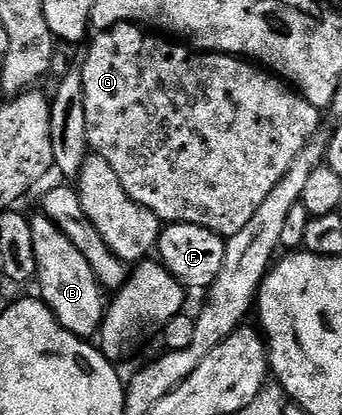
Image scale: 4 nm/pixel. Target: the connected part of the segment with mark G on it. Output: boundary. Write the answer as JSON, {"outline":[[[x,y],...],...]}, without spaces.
{"outline":[[[121,22],[110,30],[95,33],[89,39],[90,51],[86,54],[86,60],[81,61],[80,64],[83,72],[87,144],[93,153],[104,156],[104,160],[108,160],[108,165],[112,168],[112,172],[116,172],[116,177],[124,187],[124,192],[128,192],[130,199],[148,208],[148,212],[155,214],[163,224],[172,222],[196,224],[200,228],[210,230],[213,234],[221,234],[225,239],[231,238],[236,236],[236,232],[240,232],[240,228],[244,228],[244,224],[248,224],[248,220],[252,220],[253,214],[260,209],[260,204],[264,204],[268,192],[272,192],[272,188],[280,184],[280,176],[288,172],[292,160],[296,160],[296,156],[300,156],[306,144],[319,133],[320,111],[312,104],[308,104],[308,100],[303,98],[297,89],[287,85],[283,79],[241,57],[233,54],[199,52],[189,45],[179,44],[177,41],[169,42],[169,40],[174,41],[133,22]]]}

